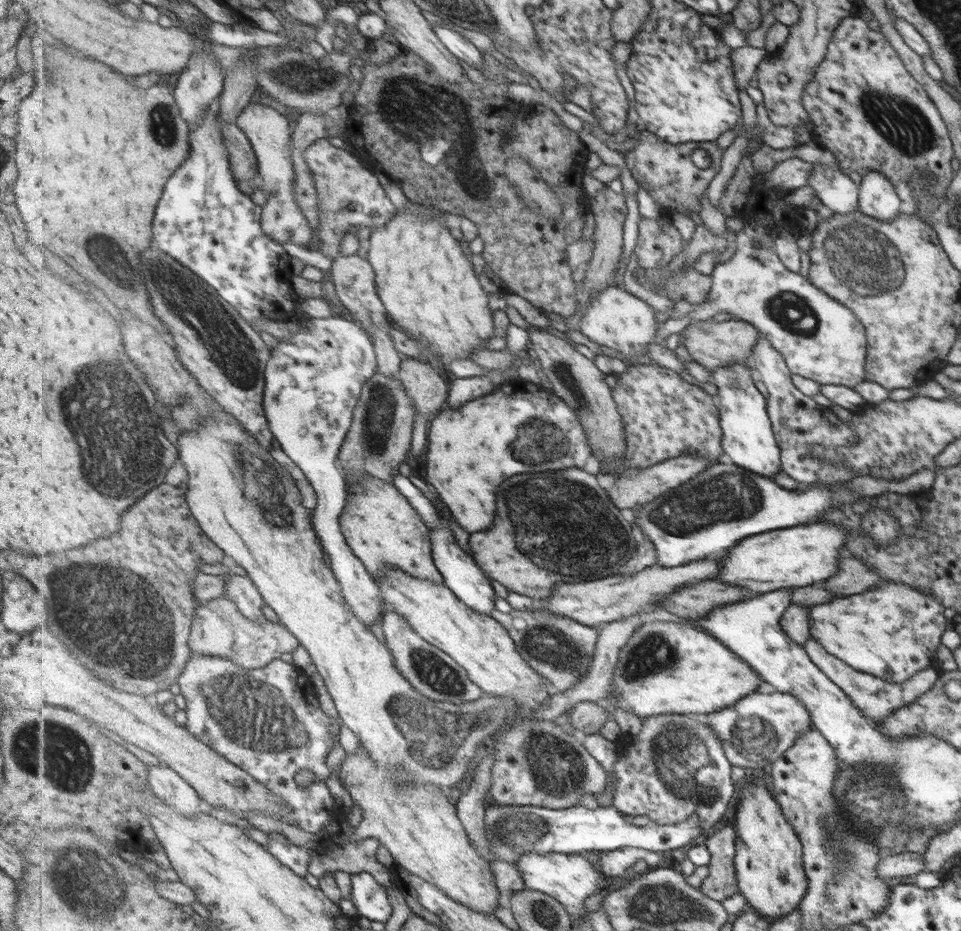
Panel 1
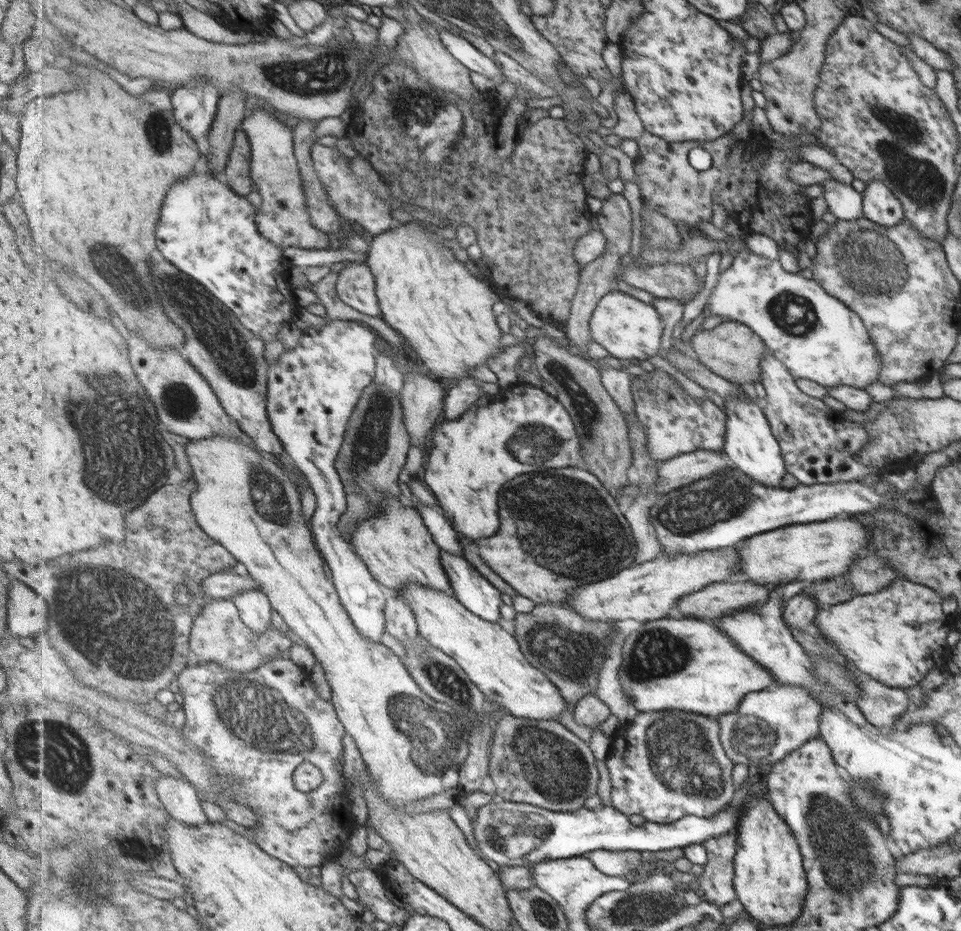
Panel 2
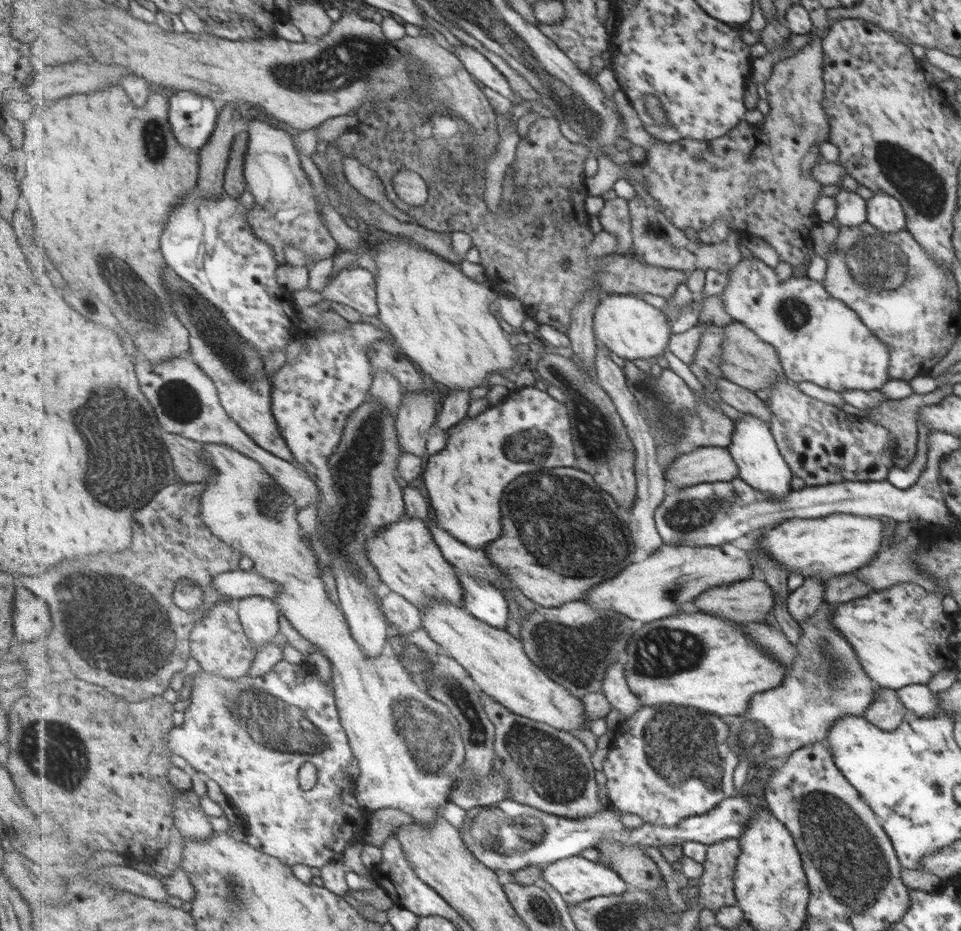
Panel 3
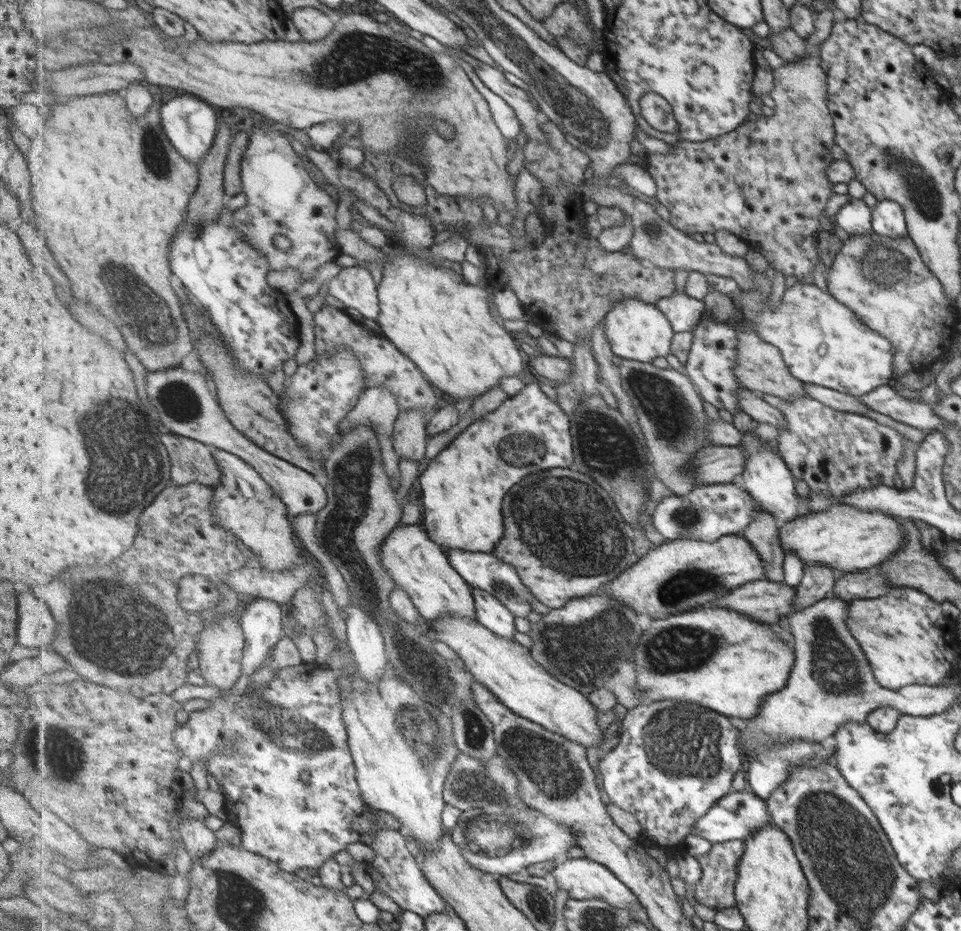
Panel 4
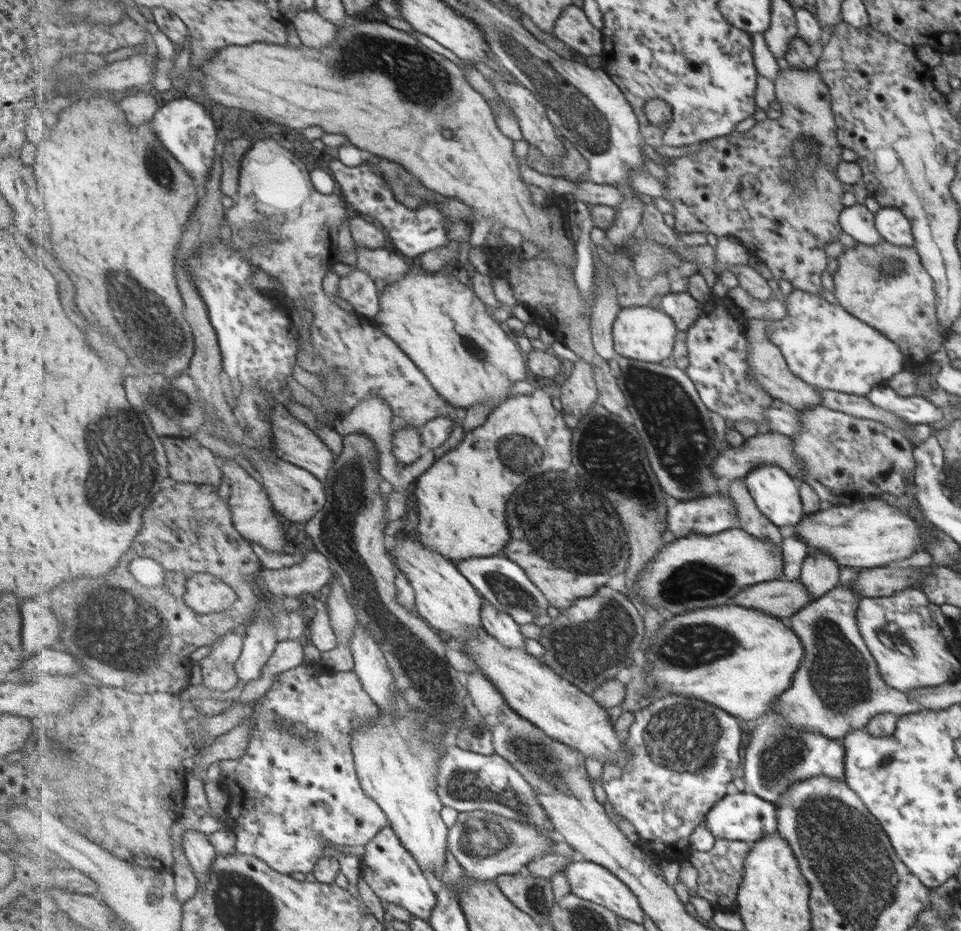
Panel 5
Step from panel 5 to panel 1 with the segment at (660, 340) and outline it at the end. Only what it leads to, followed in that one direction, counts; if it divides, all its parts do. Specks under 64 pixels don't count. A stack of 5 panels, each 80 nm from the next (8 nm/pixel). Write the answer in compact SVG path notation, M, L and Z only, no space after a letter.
M616 286L600 290L582 313L569 318L573 329L580 330L591 341L620 352L626 358L648 354L649 345L656 342L656 334L661 325L657 325L657 316L647 302L637 298L628 291Z

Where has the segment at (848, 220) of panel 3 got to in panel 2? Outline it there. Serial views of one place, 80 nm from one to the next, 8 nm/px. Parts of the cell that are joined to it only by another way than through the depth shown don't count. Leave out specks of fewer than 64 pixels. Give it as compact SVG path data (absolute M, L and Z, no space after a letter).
M835 179L824 180L820 185L823 188L822 197L827 204L828 212L835 219L857 220L857 218L863 218L862 195L851 185Z

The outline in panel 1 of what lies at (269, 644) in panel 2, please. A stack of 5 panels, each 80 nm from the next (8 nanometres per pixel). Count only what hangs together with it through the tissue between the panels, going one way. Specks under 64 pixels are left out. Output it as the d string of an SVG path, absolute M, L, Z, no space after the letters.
M227 596L202 602L197 608L197 620L193 620L193 636L189 639L190 650L199 655L222 656L234 660L245 668L258 669L281 659L287 652L299 648L299 639L282 623L251 622Z

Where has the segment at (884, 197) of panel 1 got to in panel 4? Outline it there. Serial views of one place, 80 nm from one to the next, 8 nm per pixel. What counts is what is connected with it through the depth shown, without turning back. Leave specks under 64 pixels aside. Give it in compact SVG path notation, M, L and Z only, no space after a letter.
M879 199L870 208L871 230L886 237L897 238L905 234L901 208L889 199Z

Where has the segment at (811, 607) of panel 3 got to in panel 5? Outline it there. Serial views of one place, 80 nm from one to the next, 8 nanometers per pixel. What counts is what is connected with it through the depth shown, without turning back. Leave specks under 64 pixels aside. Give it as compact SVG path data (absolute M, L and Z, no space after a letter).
M821 551L807 553L799 568L799 582L809 592L809 597L815 601L837 587L840 567L833 557Z

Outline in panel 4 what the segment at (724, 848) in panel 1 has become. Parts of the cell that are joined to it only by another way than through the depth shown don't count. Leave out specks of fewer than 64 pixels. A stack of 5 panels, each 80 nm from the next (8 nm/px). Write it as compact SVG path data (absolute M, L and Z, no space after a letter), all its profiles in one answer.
M726 841L713 843L709 851L697 857L697 860L701 863L702 873L701 880L695 888L691 889L691 894L695 900L701 904L705 904L707 908L716 911L735 906L734 884L736 879L736 866L742 852L743 842Z

